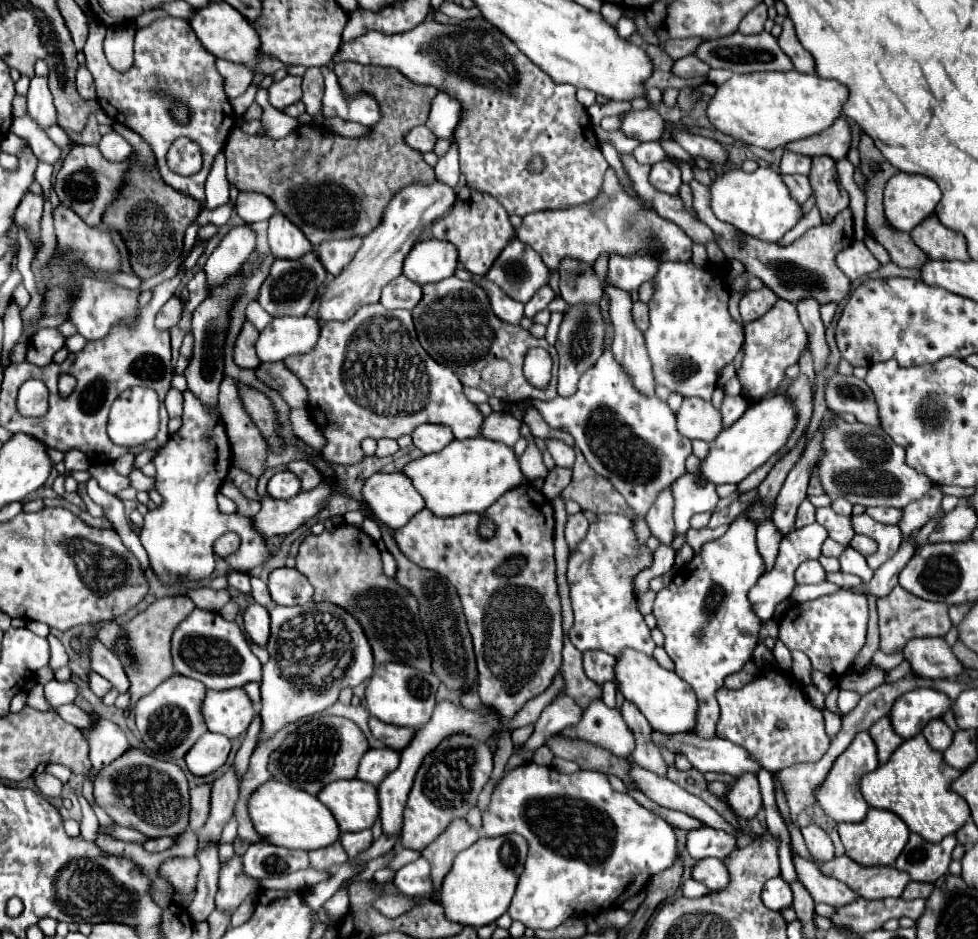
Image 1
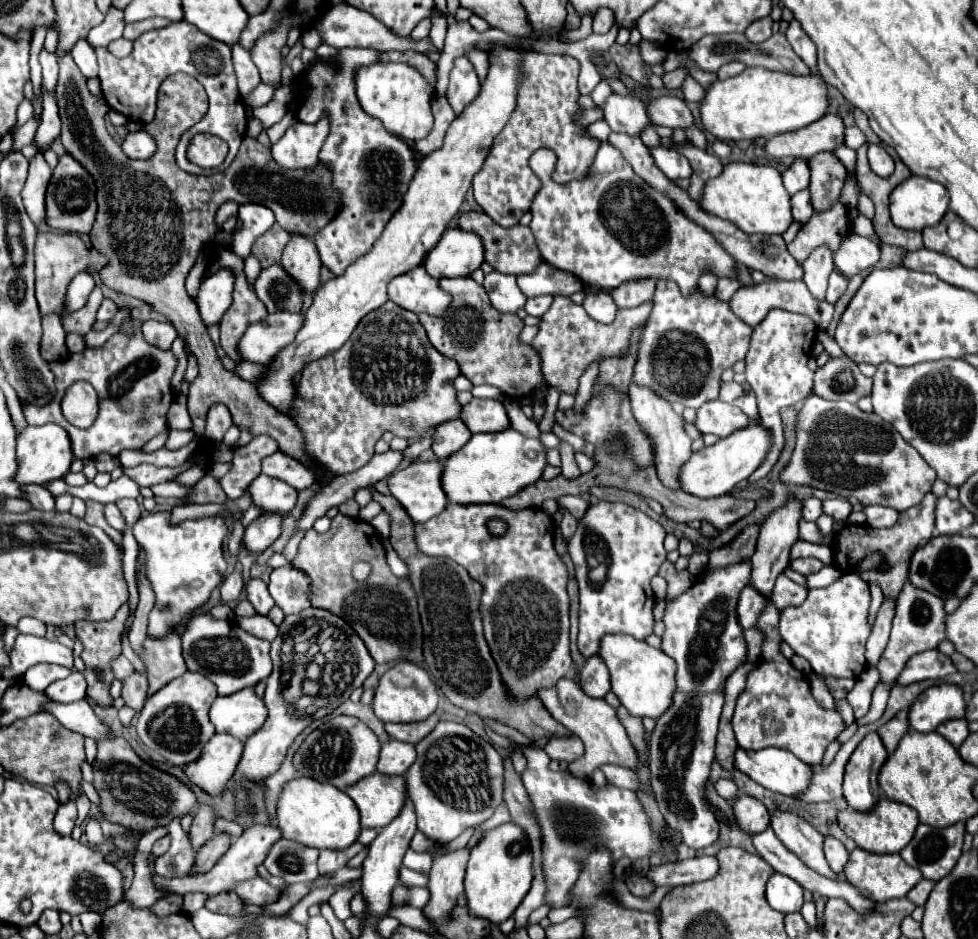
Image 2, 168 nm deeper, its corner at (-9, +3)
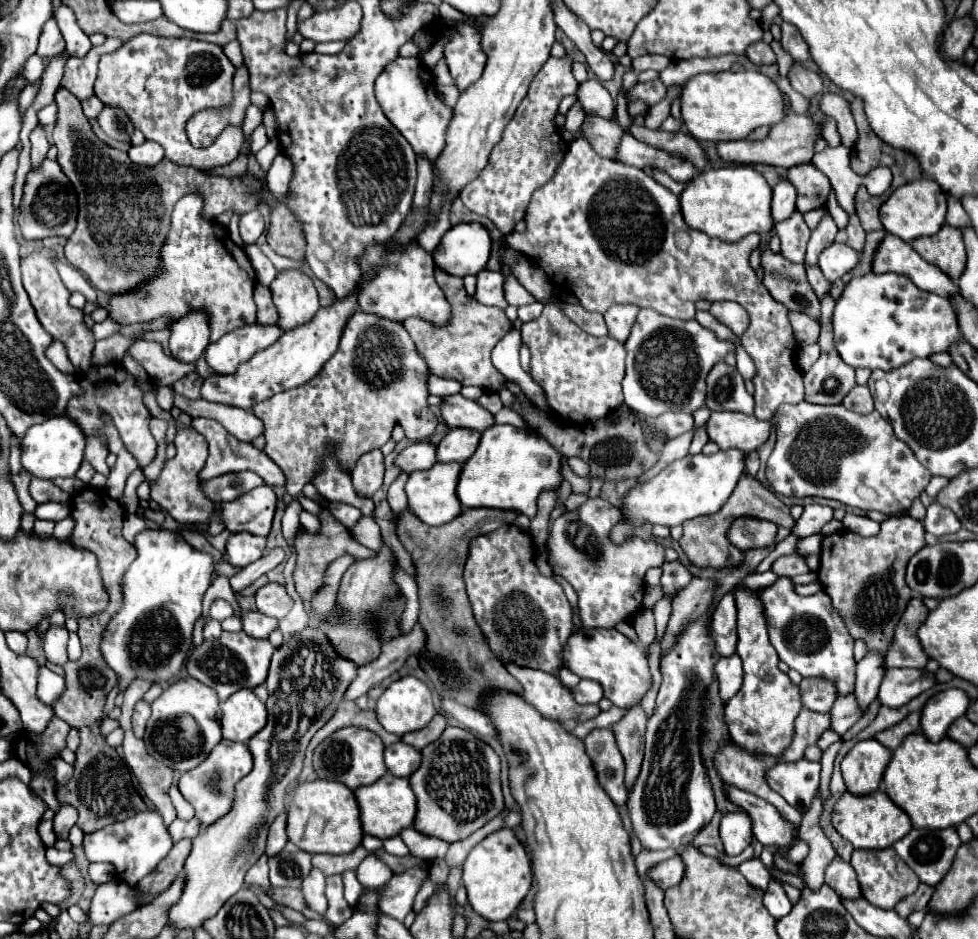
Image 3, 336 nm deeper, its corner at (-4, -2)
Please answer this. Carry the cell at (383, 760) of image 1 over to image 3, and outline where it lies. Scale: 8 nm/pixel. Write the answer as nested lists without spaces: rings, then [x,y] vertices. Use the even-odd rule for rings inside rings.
[[[395,742],[385,748],[385,764],[391,774],[395,776],[411,776],[421,762],[421,752],[413,746],[407,746],[405,742]]]

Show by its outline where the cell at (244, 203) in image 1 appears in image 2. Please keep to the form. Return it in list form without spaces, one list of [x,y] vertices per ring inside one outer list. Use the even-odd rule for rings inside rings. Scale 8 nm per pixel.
[[[240,205],[238,215],[244,221],[244,227],[240,233],[236,233],[232,243],[232,253],[246,259],[250,255],[250,247],[264,231],[268,231],[274,225],[272,209],[264,209],[264,205]]]

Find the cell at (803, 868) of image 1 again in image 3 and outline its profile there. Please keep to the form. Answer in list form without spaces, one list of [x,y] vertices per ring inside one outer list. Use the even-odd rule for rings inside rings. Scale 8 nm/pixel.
[[[723,784],[727,800],[731,800],[735,806],[739,806],[753,824],[753,836],[765,844],[765,846],[791,846],[795,842],[797,830],[781,818],[775,806],[767,804],[767,800],[761,800],[759,796],[739,790],[731,784]]]

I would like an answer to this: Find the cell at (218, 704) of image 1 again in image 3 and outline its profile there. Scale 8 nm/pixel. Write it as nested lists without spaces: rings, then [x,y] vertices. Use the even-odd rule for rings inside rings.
[[[249,688],[231,694],[221,702],[221,710],[223,738],[233,742],[249,742],[267,722],[265,704]]]

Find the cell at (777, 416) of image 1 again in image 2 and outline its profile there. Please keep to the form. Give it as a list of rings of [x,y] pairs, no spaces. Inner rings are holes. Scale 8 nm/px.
[[[756,421],[744,429],[738,429],[738,431],[730,433],[728,437],[720,439],[718,443],[704,447],[690,457],[690,461],[682,467],[682,473],[680,473],[682,489],[692,495],[704,497],[704,499],[724,495],[736,483],[748,479],[758,469],[758,465],[766,459],[770,449],[772,449],[772,433],[760,421]]]

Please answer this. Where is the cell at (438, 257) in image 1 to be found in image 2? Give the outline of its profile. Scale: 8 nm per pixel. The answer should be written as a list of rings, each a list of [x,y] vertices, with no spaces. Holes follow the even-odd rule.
[[[450,227],[430,249],[422,265],[430,277],[466,277],[484,263],[484,249],[476,233]]]

